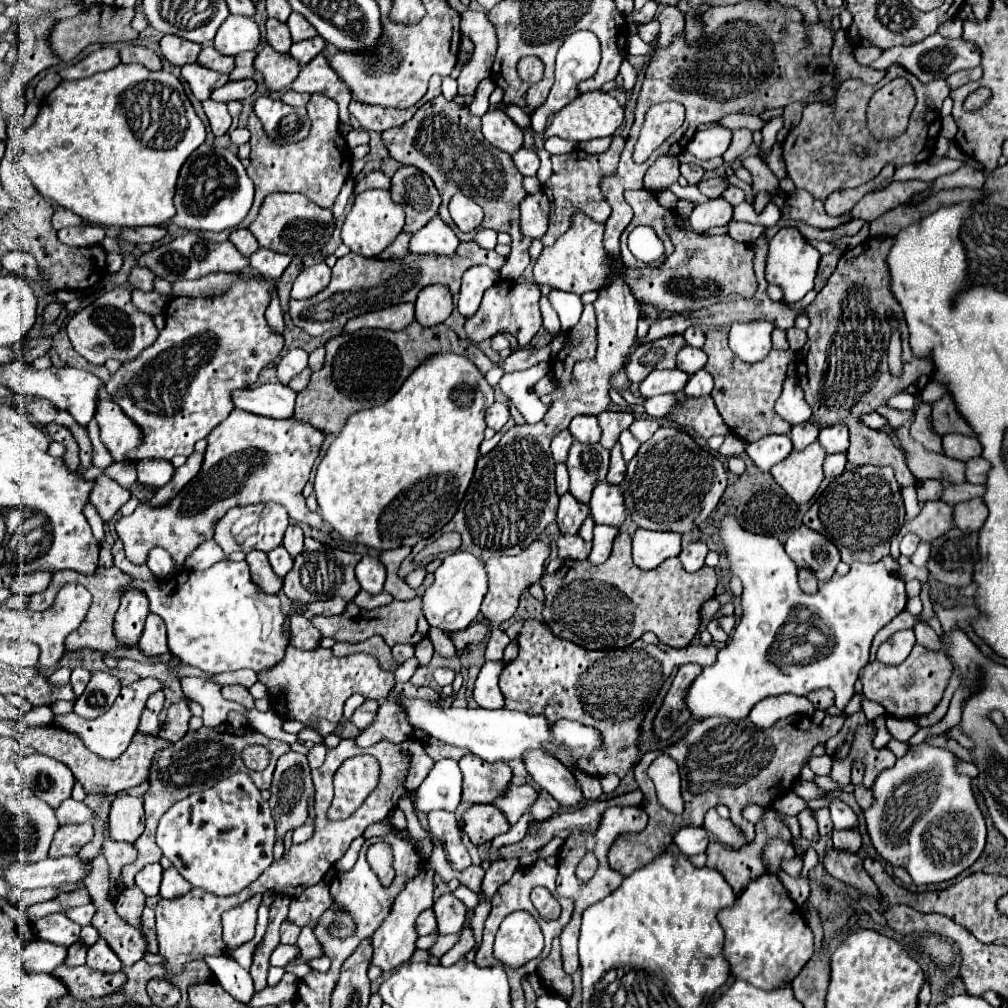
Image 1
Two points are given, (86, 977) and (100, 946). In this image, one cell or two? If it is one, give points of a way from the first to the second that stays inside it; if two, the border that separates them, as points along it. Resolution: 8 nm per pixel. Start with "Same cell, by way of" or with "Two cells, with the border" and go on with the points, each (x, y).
Two cells, with the border (86, 963), (87, 966), (92, 968), (92, 970), (99, 970), (103, 973), (114, 973), (121, 971)

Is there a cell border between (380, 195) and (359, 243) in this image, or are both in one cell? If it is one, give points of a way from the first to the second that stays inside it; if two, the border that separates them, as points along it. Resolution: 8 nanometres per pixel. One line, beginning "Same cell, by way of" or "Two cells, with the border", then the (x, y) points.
Same cell, by way of (379, 211), (370, 224)

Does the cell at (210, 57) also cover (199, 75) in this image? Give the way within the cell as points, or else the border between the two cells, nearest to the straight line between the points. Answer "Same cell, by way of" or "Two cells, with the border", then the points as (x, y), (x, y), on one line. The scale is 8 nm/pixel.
Two cells, with the border (197, 61), (200, 64), (202, 64), (202, 66), (206, 66), (206, 68), (211, 68), (216, 72), (221, 72), (222, 74), (229, 75)

